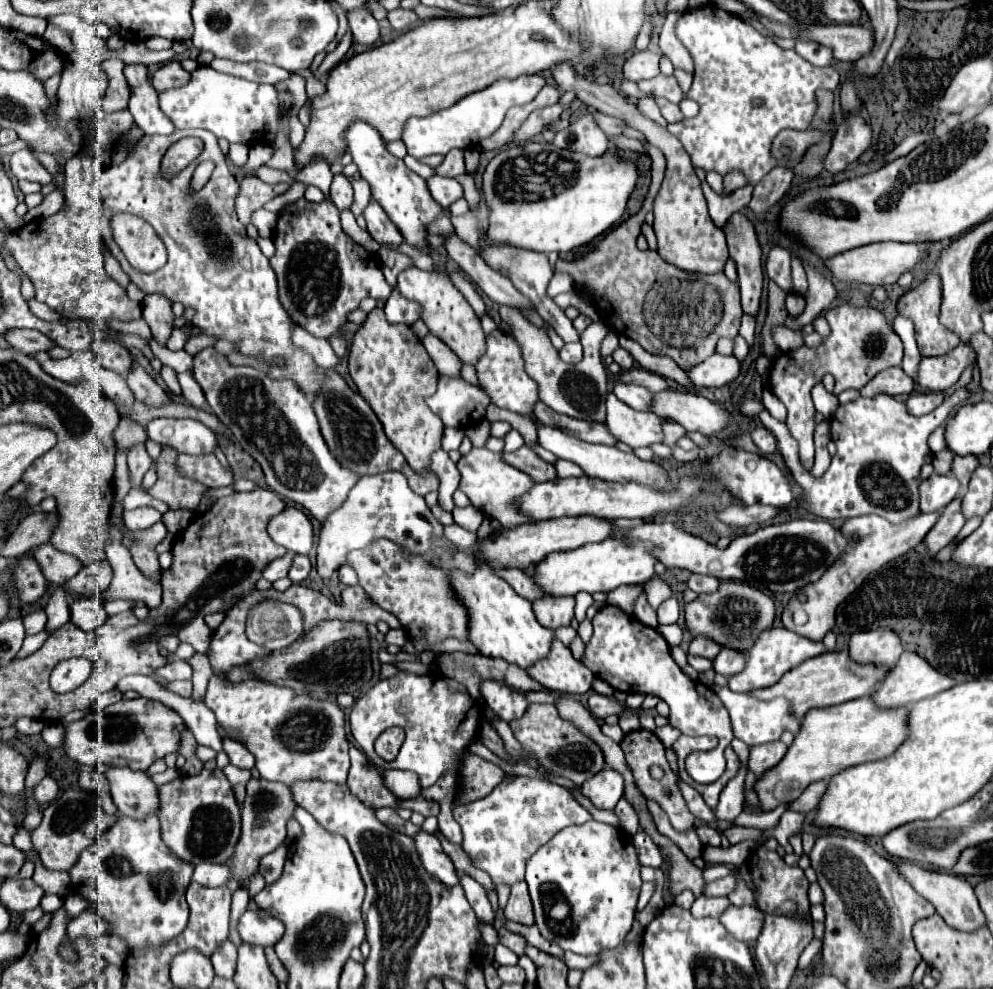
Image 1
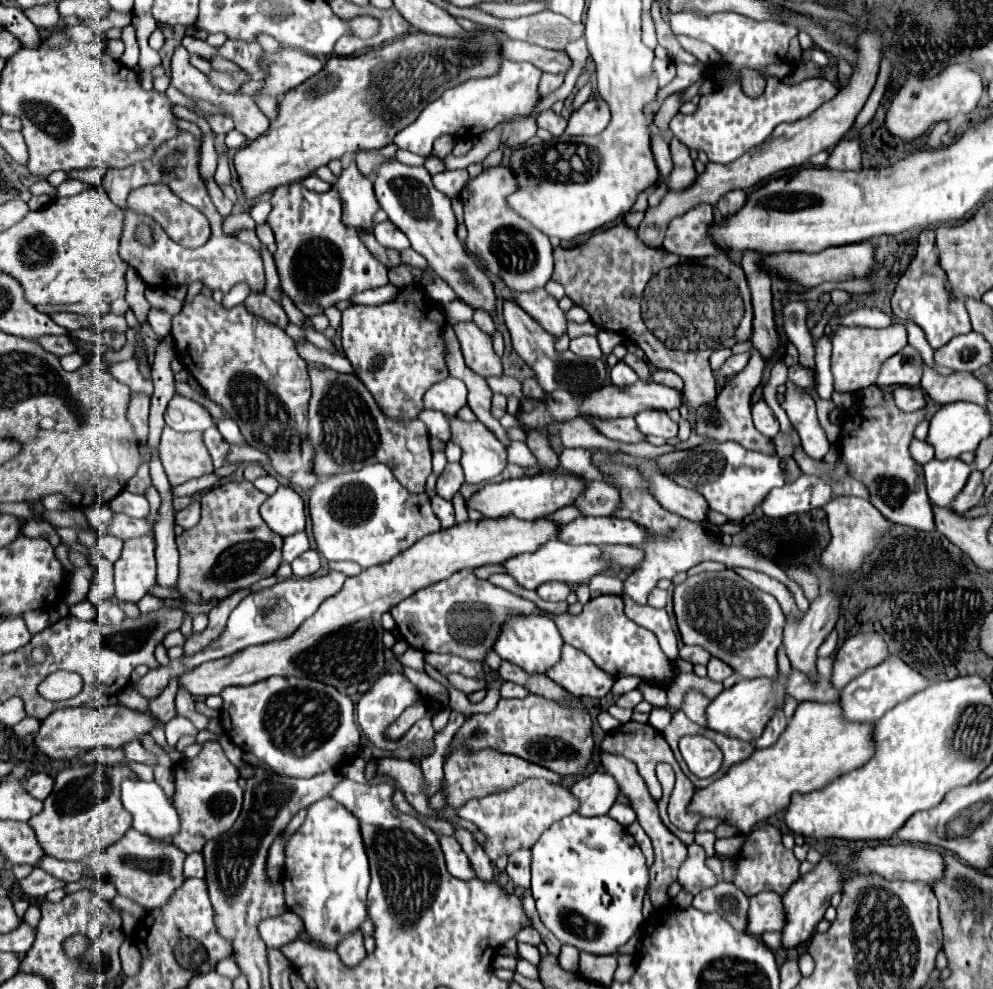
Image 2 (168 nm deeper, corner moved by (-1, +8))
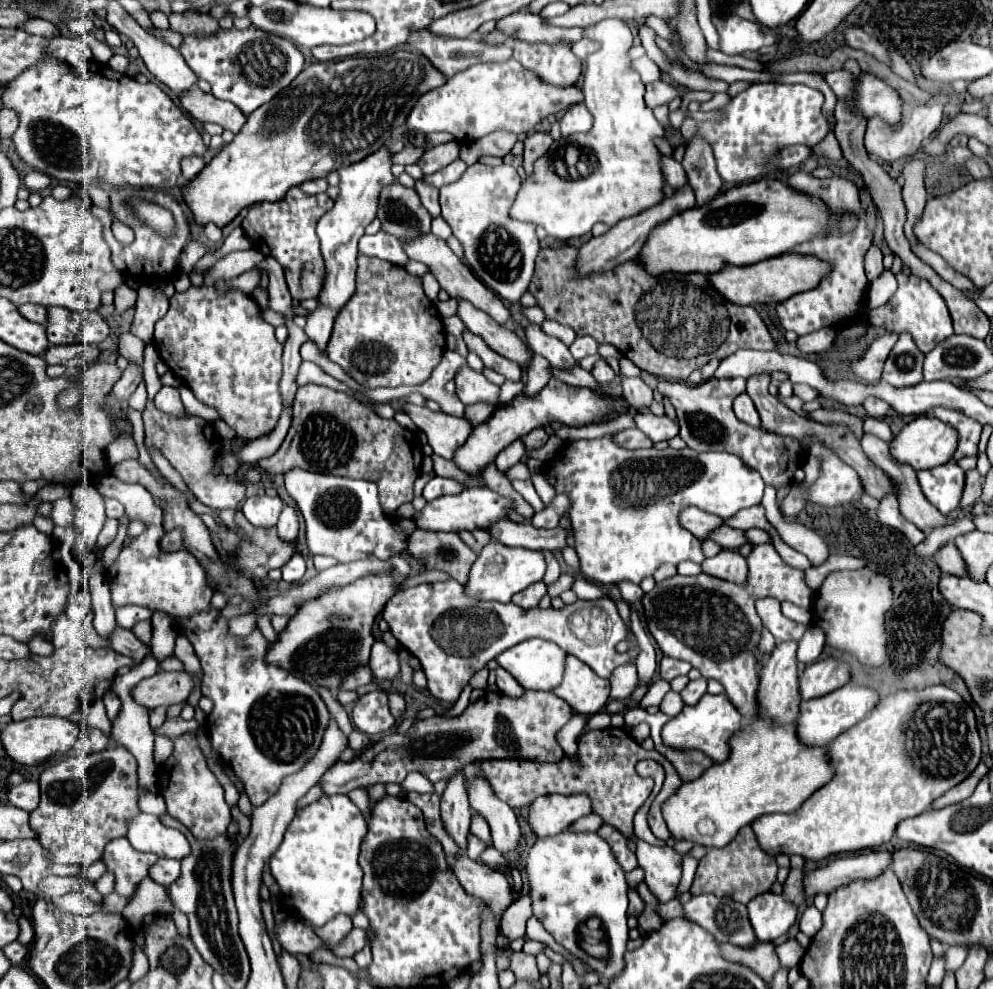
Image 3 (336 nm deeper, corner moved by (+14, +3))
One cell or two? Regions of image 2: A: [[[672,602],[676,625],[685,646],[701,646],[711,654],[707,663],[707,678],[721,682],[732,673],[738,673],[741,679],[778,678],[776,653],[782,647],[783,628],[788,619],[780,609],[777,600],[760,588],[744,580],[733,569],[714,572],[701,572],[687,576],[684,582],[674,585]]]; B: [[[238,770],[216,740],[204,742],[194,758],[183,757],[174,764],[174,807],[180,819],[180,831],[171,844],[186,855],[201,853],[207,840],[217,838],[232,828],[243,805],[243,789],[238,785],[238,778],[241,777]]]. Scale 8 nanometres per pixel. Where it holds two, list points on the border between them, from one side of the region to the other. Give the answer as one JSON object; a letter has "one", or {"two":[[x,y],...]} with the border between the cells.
{"A":{"two":[[711,657],[720,658],[734,672]]},"B":"one"}

